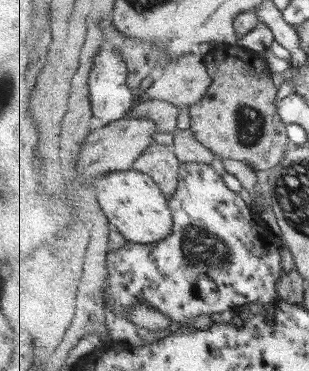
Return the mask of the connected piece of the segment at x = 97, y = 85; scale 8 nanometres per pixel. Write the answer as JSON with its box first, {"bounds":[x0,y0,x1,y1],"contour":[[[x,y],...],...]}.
{"bounds":[89,47,134,126],"contour":[[[101,47],[89,85],[94,117],[104,126],[127,118],[134,107],[133,91],[128,84],[128,65],[117,49]]]}

